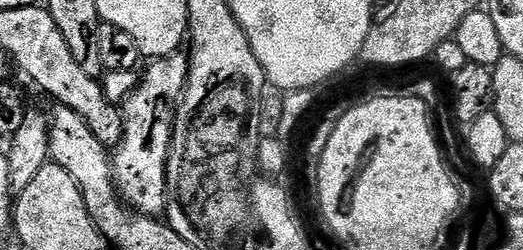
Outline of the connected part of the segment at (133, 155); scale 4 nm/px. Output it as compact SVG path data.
M184 51L171 53L169 57L162 57L151 62L152 65L137 80L136 89L123 102L124 138L115 146L111 154L112 168L116 188L123 200L137 213L160 215L166 209L166 190L168 187L168 152L172 149L172 123L174 110L180 104L180 98L188 87L188 58Z

